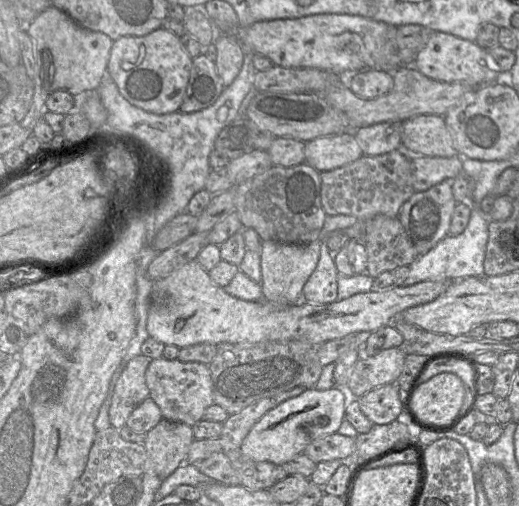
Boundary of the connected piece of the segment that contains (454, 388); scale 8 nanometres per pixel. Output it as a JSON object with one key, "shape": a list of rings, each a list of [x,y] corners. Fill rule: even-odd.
{"shape":[[[441,373],[417,388],[410,408],[422,423],[444,426],[460,412],[464,398],[462,380],[454,373]]]}

